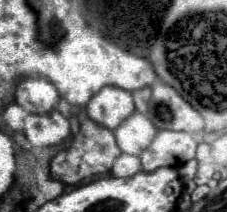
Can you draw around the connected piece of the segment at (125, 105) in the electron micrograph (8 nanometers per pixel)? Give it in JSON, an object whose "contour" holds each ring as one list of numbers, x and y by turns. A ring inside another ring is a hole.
{"contour":[[120,87,100,89,86,105,88,117,108,129,116,129,132,111,136,111,132,93]]}

